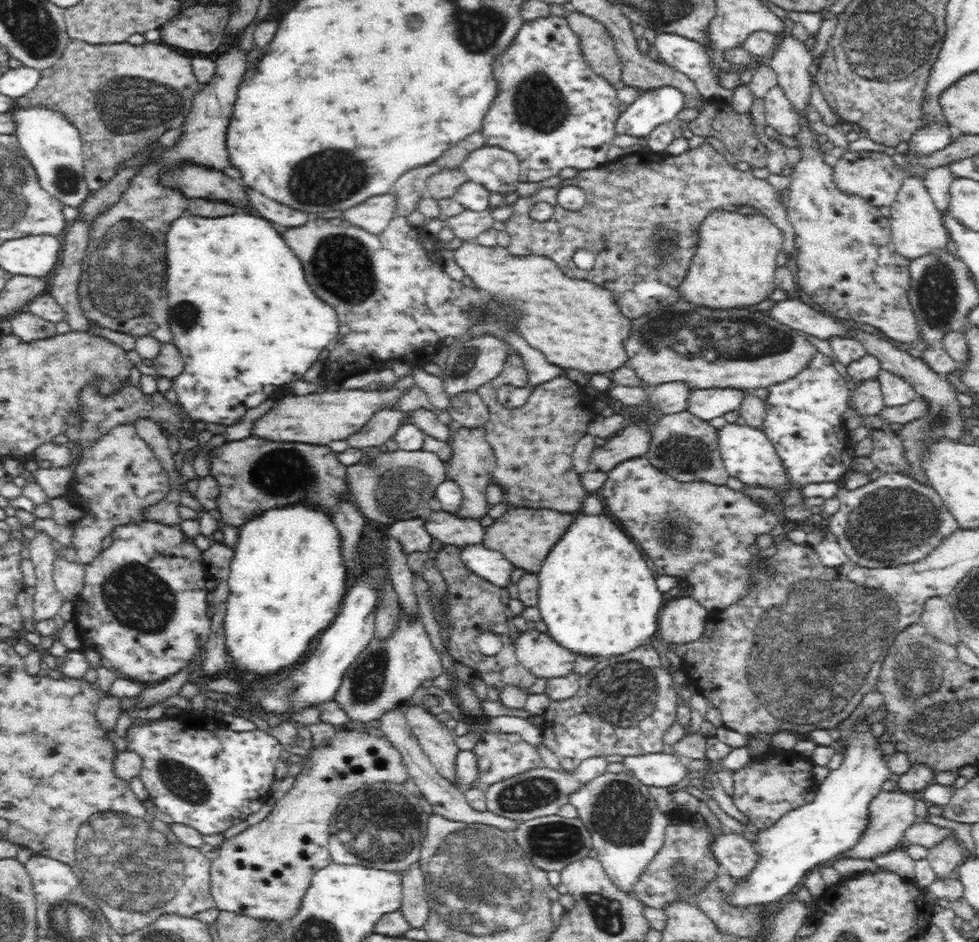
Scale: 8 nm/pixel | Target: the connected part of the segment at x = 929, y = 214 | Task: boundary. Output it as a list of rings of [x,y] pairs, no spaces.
[[[908,175],[898,192],[896,202],[890,206],[890,211],[892,211],[889,215],[890,227],[892,227],[892,239],[896,252],[900,254],[900,256],[912,262],[920,257],[932,256],[934,253],[949,252],[947,249],[949,233],[942,222],[942,214],[936,209],[935,200],[932,199],[932,196],[928,193],[928,188],[924,185],[922,178]]]

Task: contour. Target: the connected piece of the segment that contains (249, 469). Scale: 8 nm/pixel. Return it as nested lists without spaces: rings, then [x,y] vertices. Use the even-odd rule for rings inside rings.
[[[250,437],[238,442],[227,442],[214,451],[210,462],[210,475],[220,484],[217,516],[226,525],[240,527],[264,510],[270,510],[274,506],[288,506],[292,502],[311,502],[331,515],[334,502],[340,500],[342,492],[349,490],[346,468],[336,459],[334,451],[326,446],[300,442],[263,442]]]

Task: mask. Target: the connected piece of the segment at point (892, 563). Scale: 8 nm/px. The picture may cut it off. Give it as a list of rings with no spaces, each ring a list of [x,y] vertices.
[[[884,473],[857,489],[840,491],[837,495],[840,508],[826,524],[834,540],[838,541],[845,553],[851,558],[852,564],[872,566],[876,568],[895,567],[912,564],[925,559],[944,539],[956,530],[962,529],[960,523],[946,508],[942,497],[928,484],[922,484],[904,473]]]

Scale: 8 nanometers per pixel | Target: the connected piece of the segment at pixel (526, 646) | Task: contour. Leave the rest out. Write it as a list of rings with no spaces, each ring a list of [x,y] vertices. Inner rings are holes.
[[[535,628],[523,632],[515,639],[515,654],[517,660],[538,679],[554,679],[568,676],[574,671],[577,654],[556,643],[548,632],[539,632]]]

